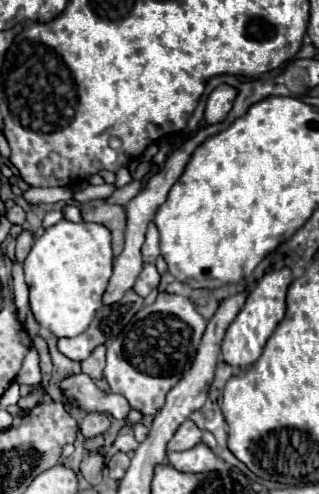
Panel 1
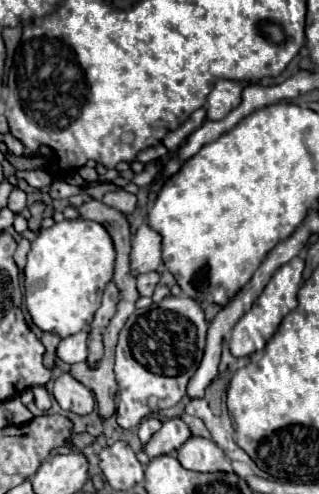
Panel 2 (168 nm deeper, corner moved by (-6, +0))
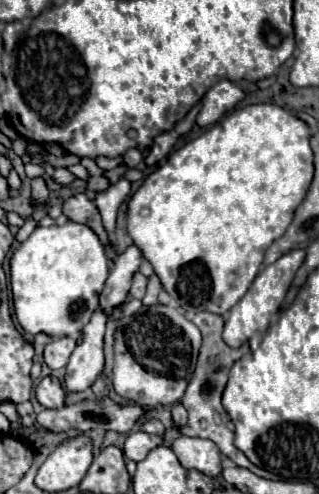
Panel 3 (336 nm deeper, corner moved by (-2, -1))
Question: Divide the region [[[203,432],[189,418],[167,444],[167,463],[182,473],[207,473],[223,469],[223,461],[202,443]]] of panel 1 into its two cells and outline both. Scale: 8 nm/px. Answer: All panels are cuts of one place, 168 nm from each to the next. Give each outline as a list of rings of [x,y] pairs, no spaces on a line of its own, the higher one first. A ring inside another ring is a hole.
[[[189,418],[184,421],[174,433],[173,438],[167,444],[168,452],[187,451],[202,443],[203,432],[194,421]]]
[[[199,443],[187,451],[168,452],[167,463],[182,473],[207,473],[223,469],[223,461],[205,445]]]

